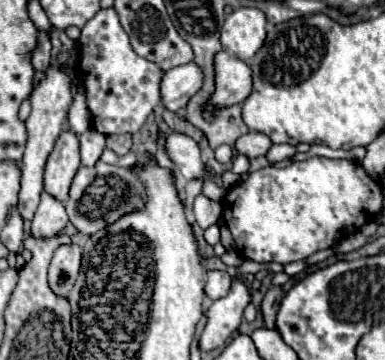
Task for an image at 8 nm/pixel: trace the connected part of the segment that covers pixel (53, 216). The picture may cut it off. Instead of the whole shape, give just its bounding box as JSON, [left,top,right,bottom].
[32,192,68,238]

